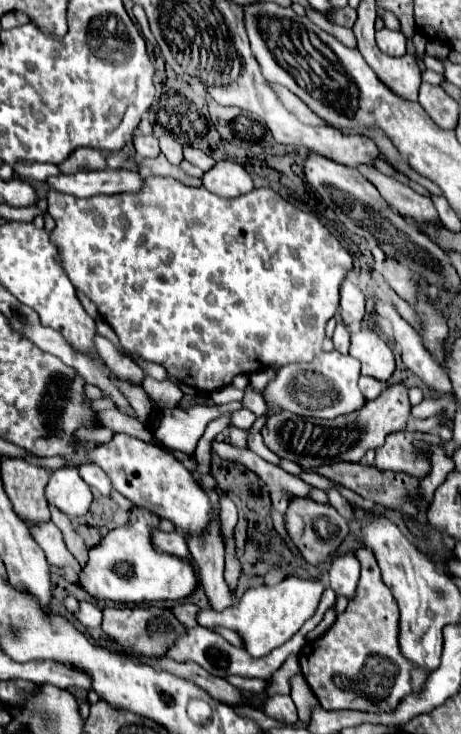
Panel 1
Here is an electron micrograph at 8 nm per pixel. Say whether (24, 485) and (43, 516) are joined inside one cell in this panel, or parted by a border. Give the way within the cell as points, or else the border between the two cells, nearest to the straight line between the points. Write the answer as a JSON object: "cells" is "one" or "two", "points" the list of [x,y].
{"cells":"one","points":[[37,516]]}

